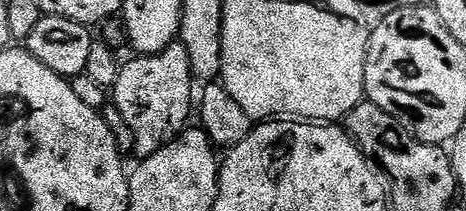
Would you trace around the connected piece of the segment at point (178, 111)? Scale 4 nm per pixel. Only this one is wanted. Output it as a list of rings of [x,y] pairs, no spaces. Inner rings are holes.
[[[181,42],[168,45],[162,52],[157,52],[151,56],[135,55],[134,60],[130,60],[121,65],[118,70],[118,77],[112,89],[112,104],[119,108],[123,115],[124,122],[127,123],[128,130],[132,132],[134,139],[133,155],[138,158],[145,158],[160,150],[164,144],[174,139],[179,132],[187,127],[188,121],[192,116],[192,92],[190,96],[190,59],[188,50]]]

